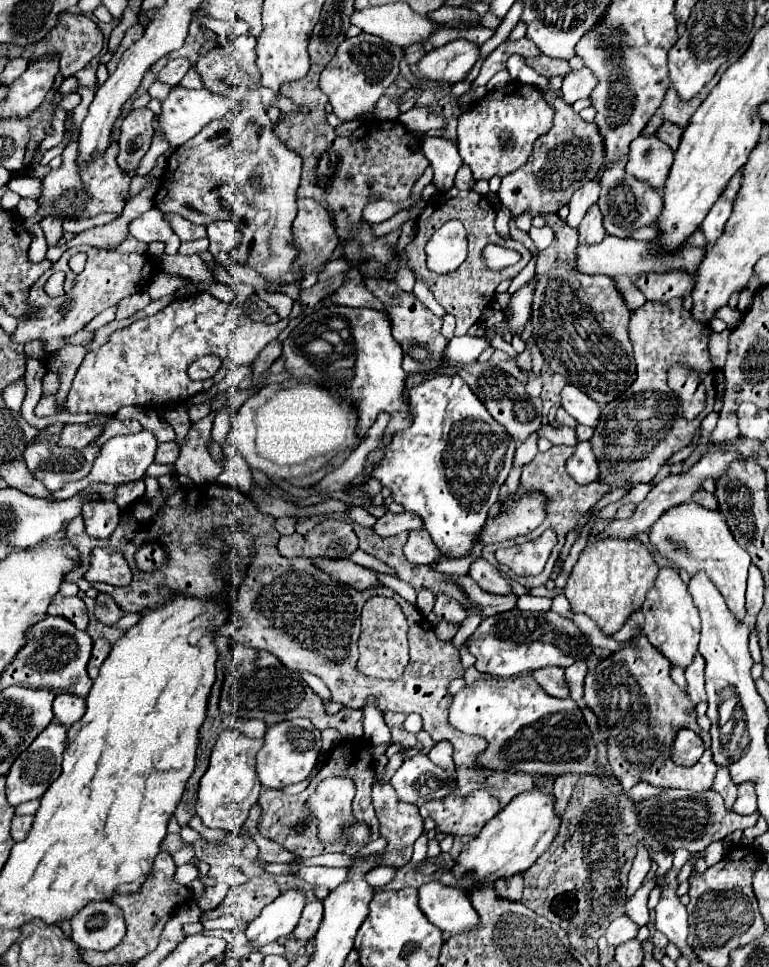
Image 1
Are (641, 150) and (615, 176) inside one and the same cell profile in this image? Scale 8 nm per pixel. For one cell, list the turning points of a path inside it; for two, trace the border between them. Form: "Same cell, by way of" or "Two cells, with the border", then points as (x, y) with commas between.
Two cells, with the border (625, 164), (625, 170), (628, 175), (633, 175), (634, 177), (636, 177), (636, 179), (638, 179), (638, 181), (648, 184), (653, 190), (662, 193)

